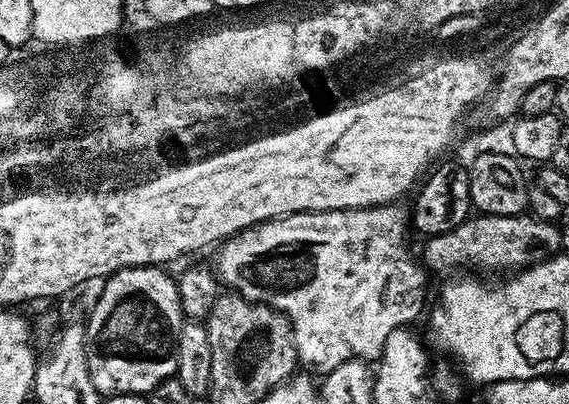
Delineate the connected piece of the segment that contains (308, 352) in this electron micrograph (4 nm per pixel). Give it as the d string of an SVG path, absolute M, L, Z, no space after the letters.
M396 202L384 203L378 207L356 207L355 209L335 209L334 211L300 211L294 215L282 215L280 219L268 219L265 223L259 223L256 227L248 227L245 231L240 231L238 235L234 235L232 239L226 239L216 248L217 251L217 267L215 266L216 278L220 280L222 284L225 283L230 292L236 293L244 297L244 299L249 299L252 303L265 303L268 307L274 307L280 315L285 316L289 320L289 325L291 327L291 333L293 334L293 345L297 350L297 362L302 368L305 367L318 367L321 373L335 369L339 365L343 365L343 361L351 361L352 359L363 359L366 361L377 361L381 358L381 351L385 347L385 342L387 341L387 336L390 333L395 333L395 329L404 327L406 325L413 325L413 322L417 318L422 318L423 312L427 307L427 299L425 303L425 275L427 276L427 271L420 262L417 263L413 260L413 255L409 252L409 239L405 236L405 227L407 231L407 211L405 211Z

